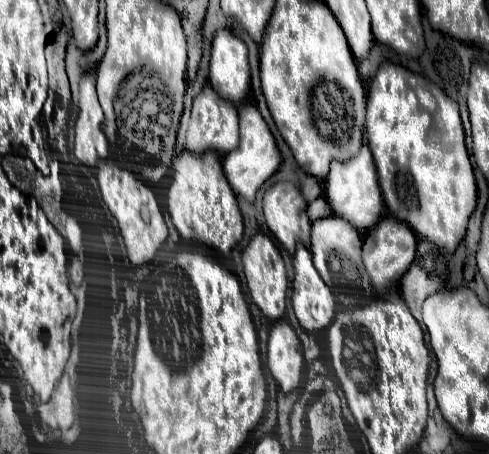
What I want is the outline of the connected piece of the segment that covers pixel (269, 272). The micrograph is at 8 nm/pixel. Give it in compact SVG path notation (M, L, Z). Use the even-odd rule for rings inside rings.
M256 233L248 247L242 253L242 265L246 273L246 281L250 287L250 295L254 303L260 307L260 311L270 319L276 321L284 315L286 311L286 289L288 289L288 279L286 279L286 267L284 259L278 251L278 247L272 243L272 239L264 233Z

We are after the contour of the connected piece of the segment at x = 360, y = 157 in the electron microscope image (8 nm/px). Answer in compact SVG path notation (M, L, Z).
M368 145L360 147L360 153L352 159L348 159L346 163L342 161L332 161L330 165L330 173L326 177L326 197L328 203L332 207L332 213L338 217L344 217L346 221L350 221L356 229L372 229L380 215L382 215L382 193L378 187L378 175L376 175L376 167L372 161L372 153L368 149Z

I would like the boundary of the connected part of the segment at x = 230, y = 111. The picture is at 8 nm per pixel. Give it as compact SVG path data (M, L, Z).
M208 83L204 89L194 97L194 107L192 107L192 117L186 133L186 149L192 153L204 153L208 149L226 155L228 151L236 149L238 145L238 117L236 117L236 107L230 101L224 101Z

